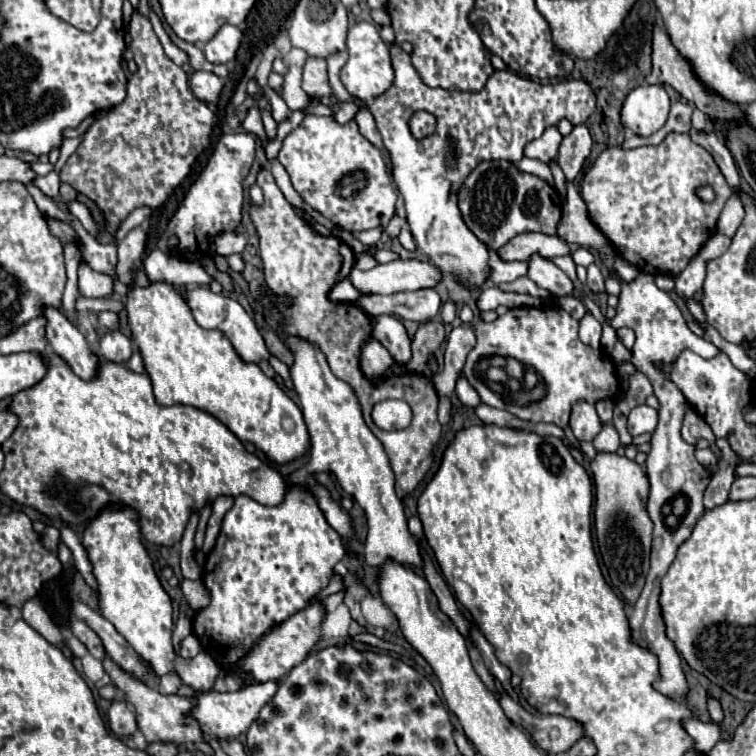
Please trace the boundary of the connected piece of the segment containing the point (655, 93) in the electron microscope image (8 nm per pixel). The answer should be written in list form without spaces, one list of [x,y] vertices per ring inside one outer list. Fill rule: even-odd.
[[[639,85],[635,87],[623,107],[621,123],[635,135],[651,137],[659,131],[669,115],[669,95],[661,85]]]

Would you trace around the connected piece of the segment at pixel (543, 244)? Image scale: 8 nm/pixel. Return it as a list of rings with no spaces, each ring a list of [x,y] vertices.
[[[521,233],[513,237],[505,247],[499,249],[499,255],[505,261],[515,259],[529,259],[529,255],[541,257],[555,257],[555,255],[569,255],[569,245],[557,235],[543,235],[543,233]]]

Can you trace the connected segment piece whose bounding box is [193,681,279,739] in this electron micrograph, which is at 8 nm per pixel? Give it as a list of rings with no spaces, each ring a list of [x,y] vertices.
[[[279,681],[277,683],[253,683],[233,693],[213,693],[213,691],[205,693],[199,697],[199,703],[193,709],[193,715],[199,721],[205,737],[219,737],[219,739],[237,737],[239,733],[247,733],[251,723],[257,719],[261,707],[269,703],[269,699],[273,699],[273,695],[277,693],[277,687],[279,687]]]

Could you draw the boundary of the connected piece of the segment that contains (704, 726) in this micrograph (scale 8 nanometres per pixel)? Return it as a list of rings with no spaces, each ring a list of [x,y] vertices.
[[[687,719],[683,723],[683,727],[689,733],[689,737],[693,739],[699,753],[709,753],[719,743],[721,729],[715,723],[701,723],[697,719]]]

